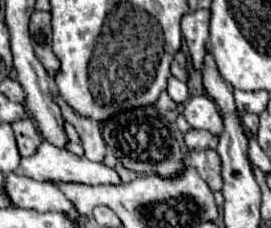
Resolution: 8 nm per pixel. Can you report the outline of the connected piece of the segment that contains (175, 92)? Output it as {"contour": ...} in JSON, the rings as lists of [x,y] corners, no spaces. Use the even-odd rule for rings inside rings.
{"contour":[[[174,76],[168,80],[168,94],[170,94],[170,98],[172,98],[174,102],[178,102],[178,104],[188,100],[188,88],[186,88],[186,84],[180,82],[180,80],[176,80]]]}

